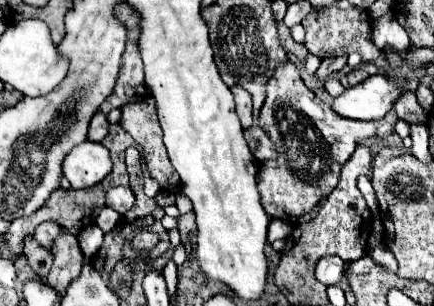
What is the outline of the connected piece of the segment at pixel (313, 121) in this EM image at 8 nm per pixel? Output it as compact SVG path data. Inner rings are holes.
M293 63L279 67L267 85L267 99L259 113L259 125L277 149L277 157L261 163L257 175L267 214L273 219L299 225L315 219L321 203L337 187L339 173L357 145L365 137L389 137L397 119L395 111L389 111L381 121L353 121L339 117L325 101L303 85Z

